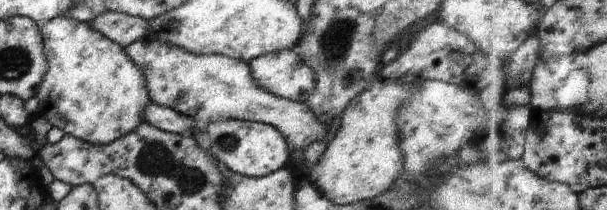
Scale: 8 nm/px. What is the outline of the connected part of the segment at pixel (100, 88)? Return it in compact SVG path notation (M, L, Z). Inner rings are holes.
M69 17L51 19L39 30L43 41L48 69L35 95L40 102L39 115L48 119L52 127L91 144L106 145L136 131L145 123L144 116L150 105L145 77L139 67L124 53L123 47L99 31L90 29L87 22Z

